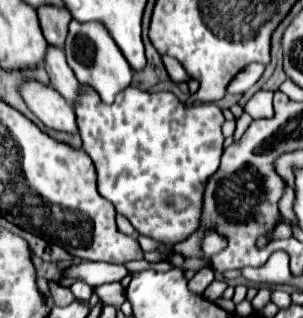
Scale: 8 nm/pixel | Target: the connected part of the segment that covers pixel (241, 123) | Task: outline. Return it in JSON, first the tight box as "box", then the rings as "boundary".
{"box":[233,113,252,142],"boundary":[[[243,113],[237,120],[236,120],[236,129],[233,135],[233,141],[237,142],[242,134],[247,130],[249,125],[252,122],[252,117],[247,113]]]}

